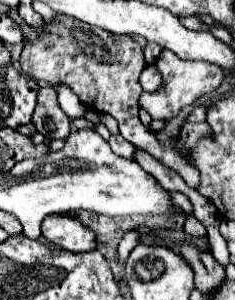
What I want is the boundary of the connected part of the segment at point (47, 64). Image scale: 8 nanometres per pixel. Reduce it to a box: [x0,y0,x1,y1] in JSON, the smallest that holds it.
[20,16,198,188]

